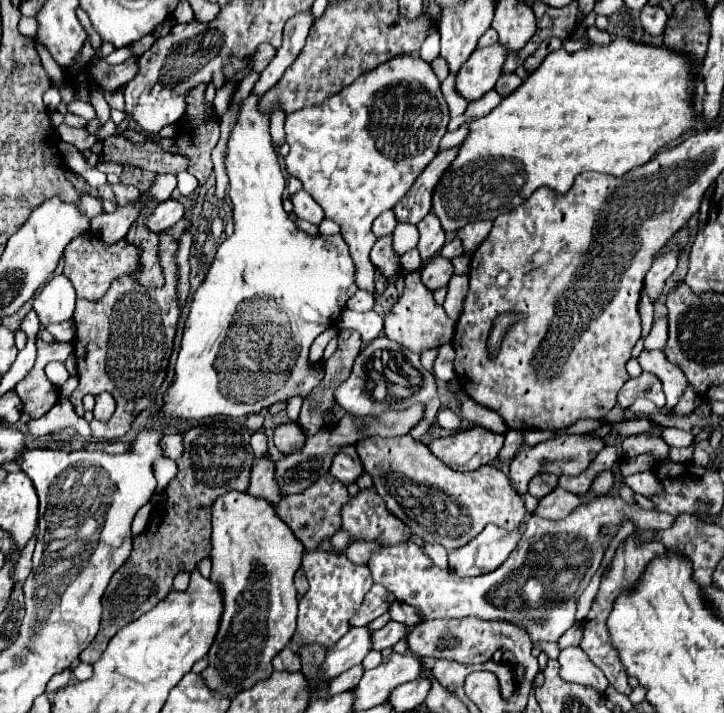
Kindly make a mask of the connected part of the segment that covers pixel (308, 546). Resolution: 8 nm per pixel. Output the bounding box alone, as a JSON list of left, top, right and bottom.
[277,475,349,551]

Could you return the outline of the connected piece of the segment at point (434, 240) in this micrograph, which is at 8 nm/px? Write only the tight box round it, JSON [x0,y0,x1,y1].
[417,213,445,263]

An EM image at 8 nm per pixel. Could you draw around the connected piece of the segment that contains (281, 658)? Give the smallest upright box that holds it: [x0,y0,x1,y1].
[273,645,301,671]

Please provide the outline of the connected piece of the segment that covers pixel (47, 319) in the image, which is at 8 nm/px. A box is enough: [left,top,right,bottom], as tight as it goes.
[33,275,75,325]

